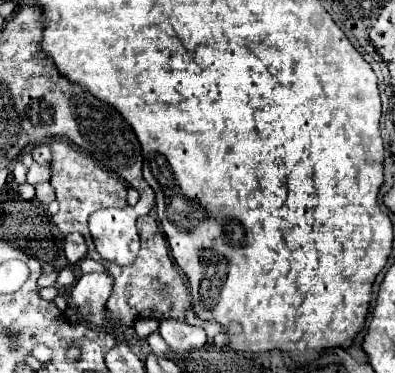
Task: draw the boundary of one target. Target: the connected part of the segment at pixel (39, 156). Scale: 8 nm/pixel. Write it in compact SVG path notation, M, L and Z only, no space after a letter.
M37 145L31 155L33 155L35 163L39 163L39 165L49 165L51 163L51 149L49 149L49 145Z

